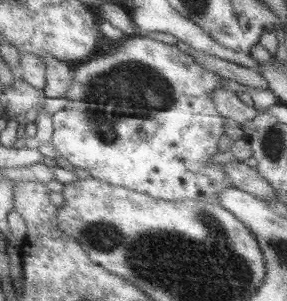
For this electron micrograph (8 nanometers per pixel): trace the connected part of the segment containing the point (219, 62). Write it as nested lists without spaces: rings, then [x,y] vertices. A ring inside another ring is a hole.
[[[181,40],[178,43],[174,43],[174,45],[183,53],[193,56],[194,60],[206,70],[218,73],[220,78],[233,80],[253,89],[270,89],[268,81],[259,72],[251,68],[207,55],[202,51],[197,51]]]

